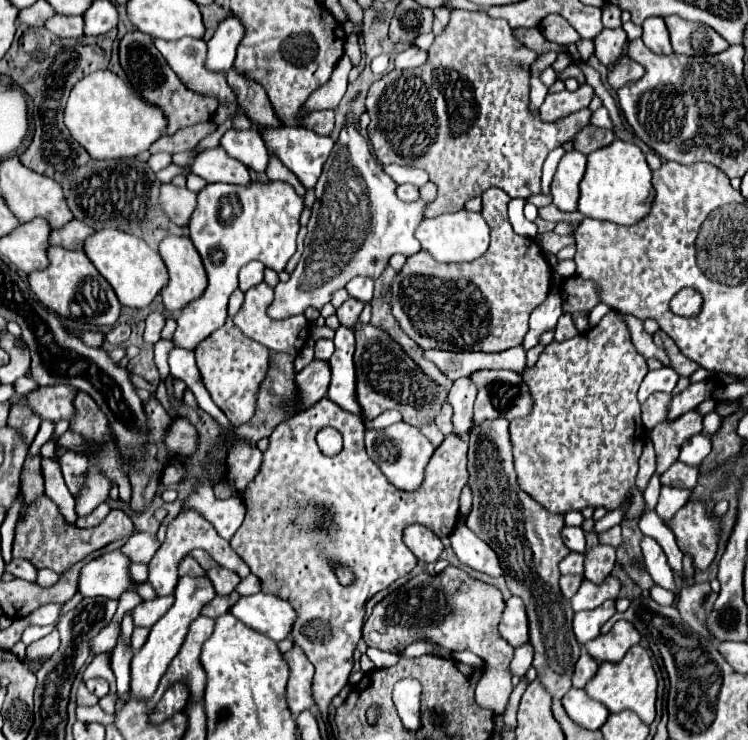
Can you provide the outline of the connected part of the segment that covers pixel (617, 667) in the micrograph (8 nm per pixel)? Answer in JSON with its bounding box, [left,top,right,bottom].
[586,644,658,724]

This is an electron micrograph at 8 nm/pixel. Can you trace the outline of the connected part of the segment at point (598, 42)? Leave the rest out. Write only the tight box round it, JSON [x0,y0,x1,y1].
[594,28,626,66]

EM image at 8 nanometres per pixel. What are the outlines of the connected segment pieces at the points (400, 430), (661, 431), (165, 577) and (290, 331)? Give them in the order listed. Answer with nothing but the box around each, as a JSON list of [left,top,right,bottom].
[[366,422,436,492],[650,409,702,472],[148,510,250,596],[234,282,308,354]]

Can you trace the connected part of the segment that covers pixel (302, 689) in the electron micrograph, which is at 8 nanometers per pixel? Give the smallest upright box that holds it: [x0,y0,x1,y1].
[284,646,316,716]

